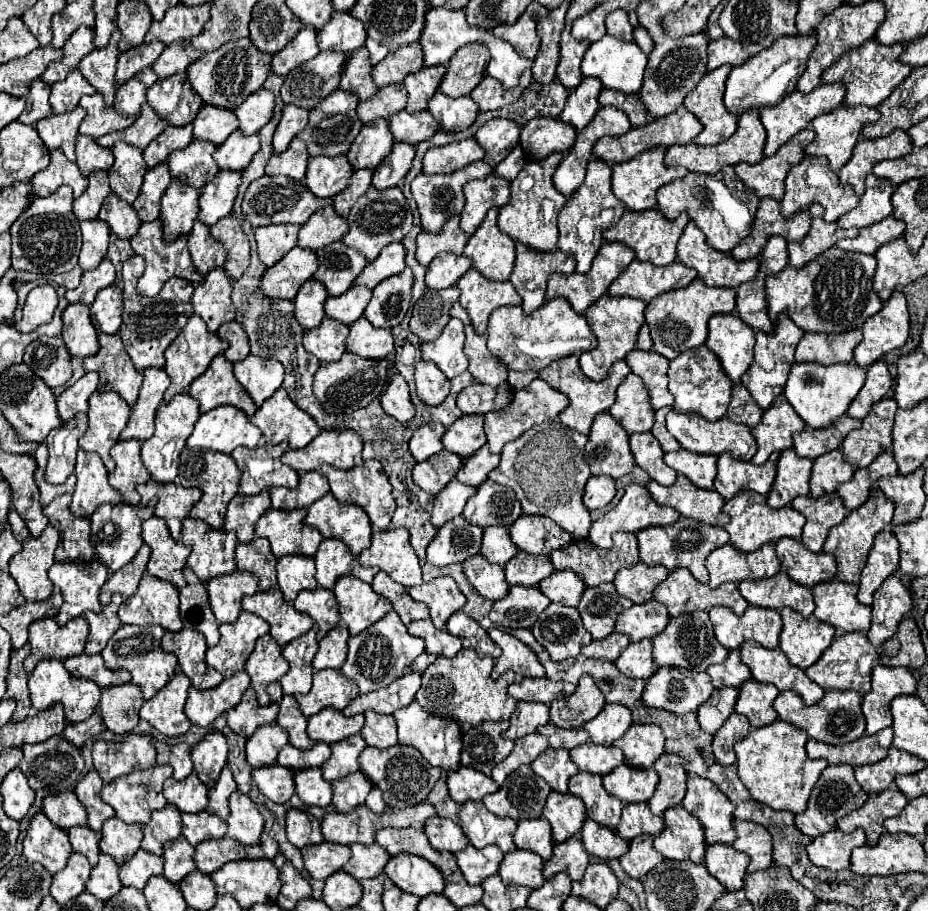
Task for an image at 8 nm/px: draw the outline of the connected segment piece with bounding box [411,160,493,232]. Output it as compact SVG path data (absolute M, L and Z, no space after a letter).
M475 162L459 172L453 172L453 174L437 174L437 176L425 176L425 174L419 174L413 182L411 182L411 192L413 192L413 198L417 202L417 208L419 208L419 216L421 216L421 228L425 232L435 232L439 230L449 218L453 216L459 216L463 206L465 206L465 194L463 194L463 186L473 180L473 178L487 178L489 174L493 172L493 168L487 164L487 162Z

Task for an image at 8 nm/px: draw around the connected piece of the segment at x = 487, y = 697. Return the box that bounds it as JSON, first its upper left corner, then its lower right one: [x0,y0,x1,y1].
[417,648,517,726]

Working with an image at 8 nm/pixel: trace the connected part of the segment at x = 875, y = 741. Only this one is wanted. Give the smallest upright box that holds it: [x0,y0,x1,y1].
[807,728,893,768]

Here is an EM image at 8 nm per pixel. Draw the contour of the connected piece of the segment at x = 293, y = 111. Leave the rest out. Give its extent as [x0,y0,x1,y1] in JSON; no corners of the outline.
[271,104,309,154]

